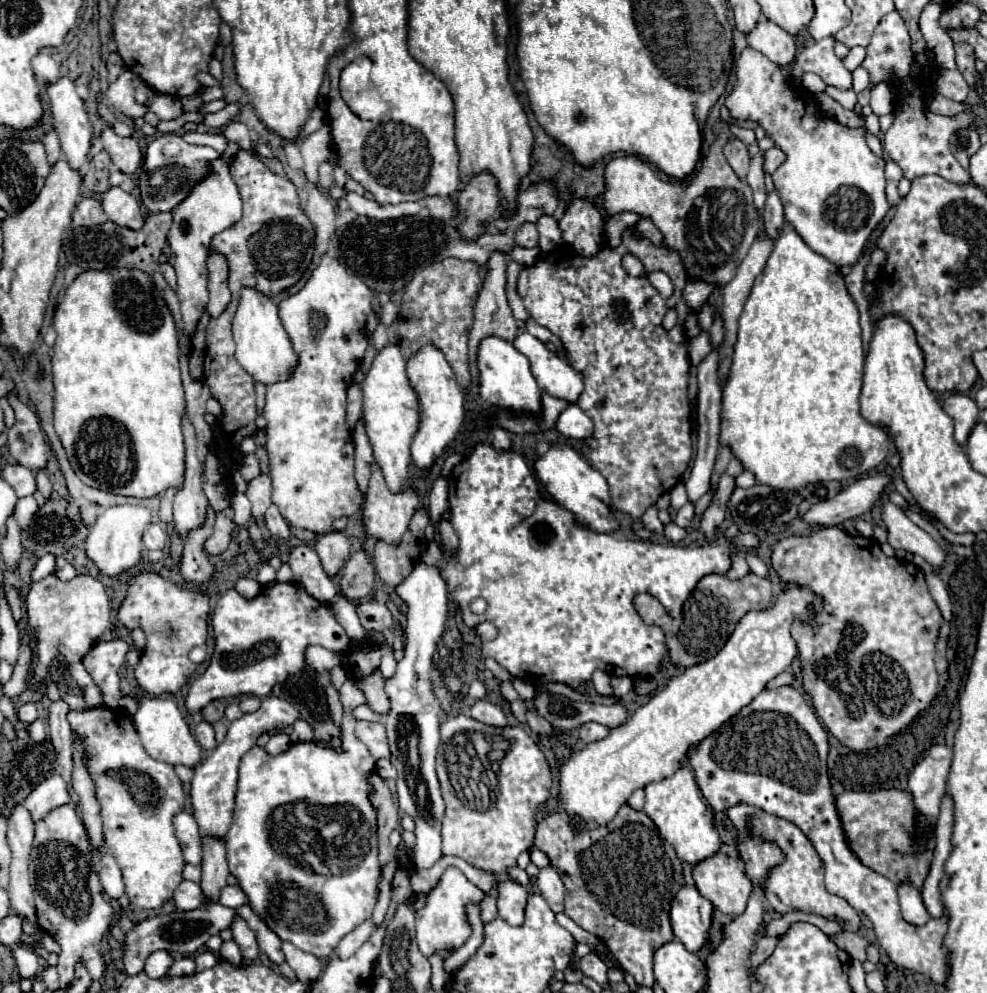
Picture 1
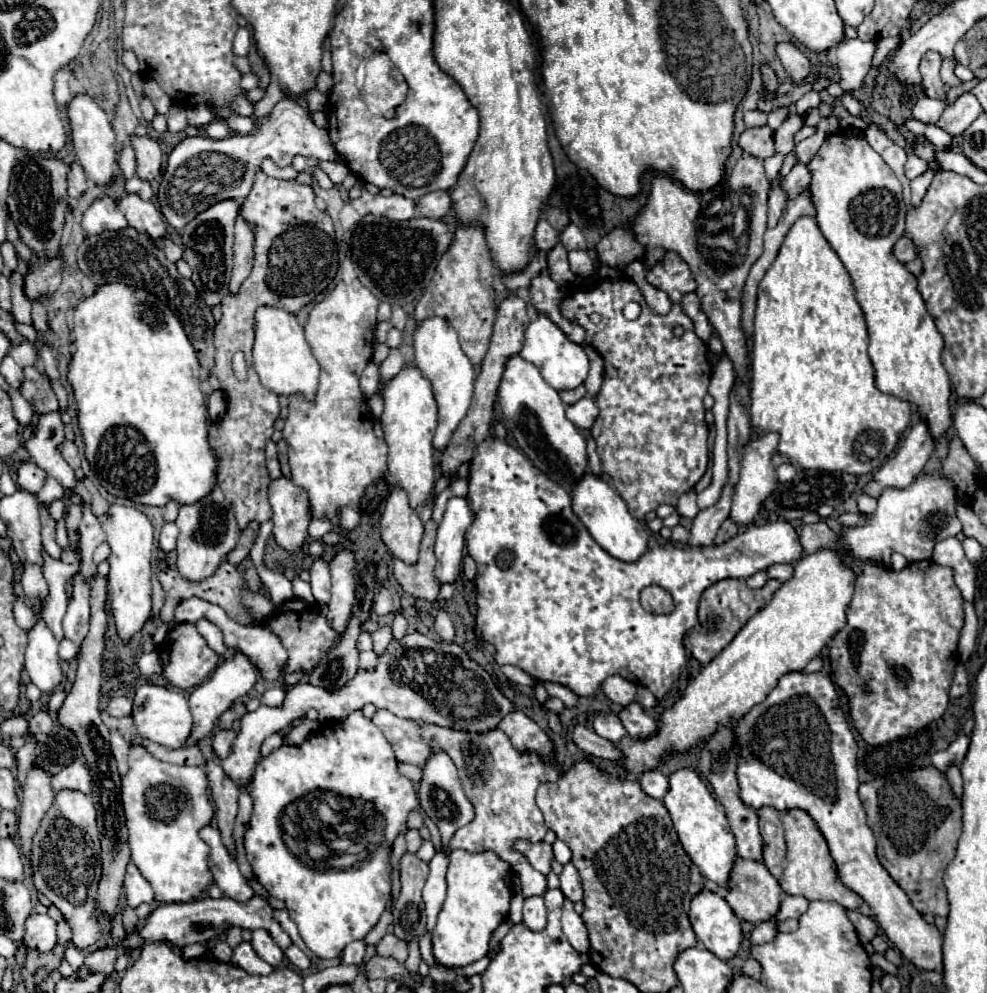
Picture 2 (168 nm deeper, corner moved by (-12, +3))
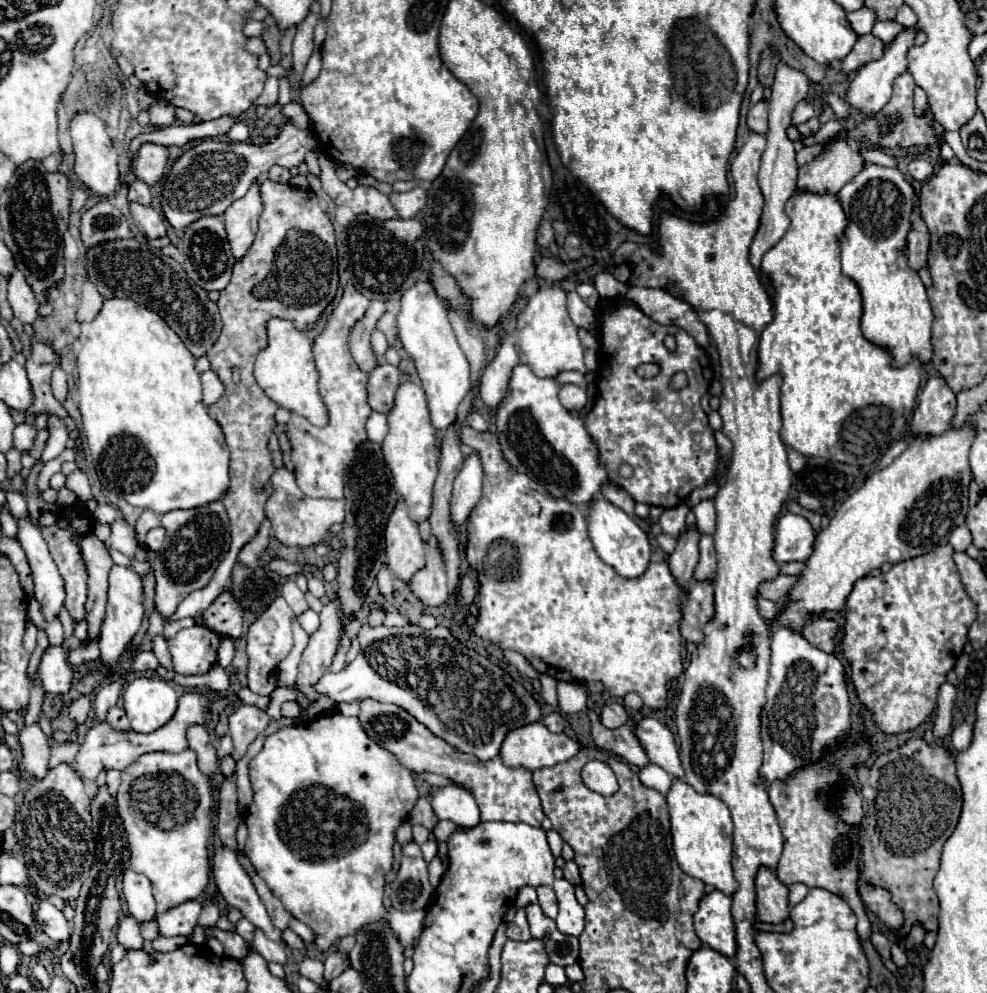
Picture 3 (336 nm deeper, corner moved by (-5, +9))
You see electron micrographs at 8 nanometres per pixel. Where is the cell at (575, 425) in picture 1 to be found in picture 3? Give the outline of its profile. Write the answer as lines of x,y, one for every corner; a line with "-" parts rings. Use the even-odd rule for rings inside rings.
563,385
559,391
559,401
569,411
581,411
587,403
587,393
579,385

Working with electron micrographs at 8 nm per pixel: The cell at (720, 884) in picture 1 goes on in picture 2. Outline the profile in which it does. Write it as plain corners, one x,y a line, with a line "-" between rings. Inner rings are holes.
736,859
734,861
734,867
728,877
728,893
724,899
728,901
728,905
732,907
732,911
736,913
738,919
756,923
756,921
766,921
770,917
774,917
778,913
780,895
782,895
782,889
778,885
778,881
770,875
770,871
766,869
766,865
762,861
754,861
754,859

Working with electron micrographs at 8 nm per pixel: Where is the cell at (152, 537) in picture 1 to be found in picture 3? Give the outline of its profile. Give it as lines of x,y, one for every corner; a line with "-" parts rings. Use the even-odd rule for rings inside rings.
157,527
157,529
151,529
147,533
147,539
145,539
145,547
149,551
159,551
161,545
163,545
163,539
165,539
165,529
163,527

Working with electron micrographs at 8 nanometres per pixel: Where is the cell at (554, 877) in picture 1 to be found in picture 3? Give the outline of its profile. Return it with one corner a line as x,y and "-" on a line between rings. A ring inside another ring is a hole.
567,861
565,867
563,867
563,871
565,871
565,879
567,879
569,883
581,885
581,877
579,877
579,869
577,869
575,861

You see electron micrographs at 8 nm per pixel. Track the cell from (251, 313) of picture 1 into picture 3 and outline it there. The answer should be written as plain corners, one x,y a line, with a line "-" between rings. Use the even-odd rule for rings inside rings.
277,317
267,323
267,333
269,345
257,355
255,361
257,383
277,405
285,407
291,413
299,413
311,425
327,425
327,407
323,405
323,397
319,393
319,373
315,369
311,339
305,333
297,331
291,321

